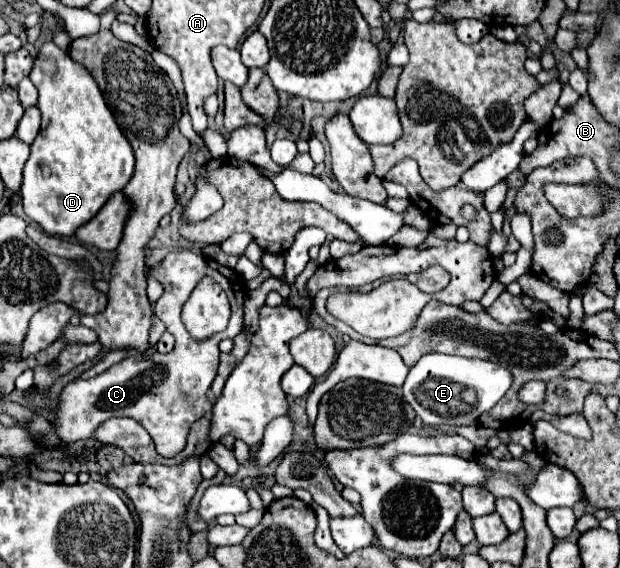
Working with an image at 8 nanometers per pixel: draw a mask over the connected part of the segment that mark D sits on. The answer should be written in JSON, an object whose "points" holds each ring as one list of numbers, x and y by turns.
{"points":[[52,41,42,45,34,61,30,79,38,89,38,109,42,118,40,132,32,143,32,153,24,167,24,181,20,189,24,211,46,233,72,237,78,227,88,223,100,211,110,195,126,187,134,173,134,153,128,139,118,129,110,109,106,107,92,75,82,65,76,65]]}

